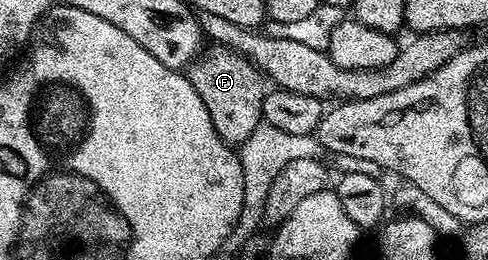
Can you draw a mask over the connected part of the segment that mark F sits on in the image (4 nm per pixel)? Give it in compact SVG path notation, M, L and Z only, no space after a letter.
M220 45L220 47L211 47L202 57L196 58L189 67L189 78L193 89L205 101L205 109L209 109L209 117L213 121L213 129L217 129L219 136L229 145L243 143L258 127L261 127L263 118L263 96L265 94L265 77L241 53L237 53L233 48Z

